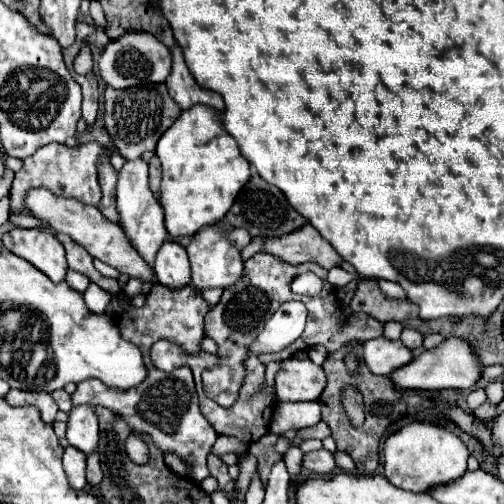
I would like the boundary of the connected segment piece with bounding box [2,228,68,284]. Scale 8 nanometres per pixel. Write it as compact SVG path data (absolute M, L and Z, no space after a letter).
M12 228L10 232L4 234L2 242L4 242L6 250L32 262L54 284L58 284L66 278L68 264L64 258L64 246L58 242L54 232Z

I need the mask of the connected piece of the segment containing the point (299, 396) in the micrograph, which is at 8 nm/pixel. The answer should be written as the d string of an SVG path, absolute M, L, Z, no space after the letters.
M286 358L280 360L282 368L276 372L276 392L280 402L306 402L318 400L326 386L326 376L312 360Z

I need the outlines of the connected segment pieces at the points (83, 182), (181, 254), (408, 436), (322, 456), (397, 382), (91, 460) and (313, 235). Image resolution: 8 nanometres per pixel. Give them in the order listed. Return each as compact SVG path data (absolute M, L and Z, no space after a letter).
M86 142L86 144L80 144L78 148L68 148L64 144L48 144L44 148L40 148L36 154L28 156L24 162L22 162L22 170L16 172L14 176L14 182L12 182L12 190L10 190L10 212L14 214L24 214L28 216L28 212L24 212L24 196L28 194L28 188L48 188L50 192L56 192L56 196L72 196L76 200L80 200L82 204L88 204L88 206L98 206L100 202L100 184L98 184L98 160L102 156L110 158L112 150L108 150L104 144L100 142Z
M166 240L156 254L154 272L156 272L156 280L170 288L186 286L190 282L190 264L188 264L186 248Z
M412 420L384 440L384 476L396 488L428 492L436 484L460 478L467 471L468 456L468 448L450 428L432 420Z
M320 448L320 450L312 450L308 454L304 454L304 460L302 460L302 466L310 472L316 472L316 474L328 474L328 472L334 472L336 470L336 462L334 462L334 456Z
M444 340L440 346L422 352L420 356L414 356L408 364L396 368L388 374L390 382L398 390L446 390L446 388L474 388L480 380L480 364L476 362L476 356L472 348L466 344L466 340Z
M90 454L88 456L88 468L86 468L86 480L90 486L98 486L102 482L102 466L100 466L100 458L98 454Z
M304 224L296 232L290 232L280 238L264 238L262 250L282 258L290 264L302 264L302 262L316 262L330 270L332 266L338 266L342 258L334 252L334 248L318 234L318 230L312 224Z

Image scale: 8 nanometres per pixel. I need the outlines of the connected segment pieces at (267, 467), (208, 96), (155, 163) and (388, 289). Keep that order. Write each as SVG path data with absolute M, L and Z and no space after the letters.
M268 432L266 436L262 436L258 442L254 442L250 446L250 454L254 454L258 458L258 474L260 474L260 480L264 484L264 488L268 486L268 476L270 476L272 464L280 458L280 454L272 450L272 446L274 446L276 440L278 440L278 436L272 434L272 432Z
M174 46L172 50L172 72L166 80L168 92L172 94L172 98L180 104L180 108L190 108L194 104L208 104L212 108L216 108L218 112L224 112L224 100L218 92L202 88L194 76L190 74L186 62L184 62L184 54L180 46Z
M152 156L150 160L150 190L156 198L160 198L160 160L158 156Z
M380 280L378 284L380 284L380 290L382 290L386 296L390 296L390 298L406 298L404 290L400 288L400 284L388 282L388 280Z

